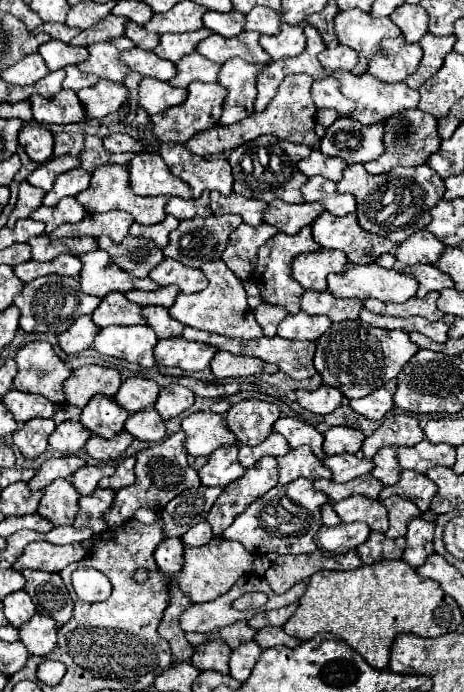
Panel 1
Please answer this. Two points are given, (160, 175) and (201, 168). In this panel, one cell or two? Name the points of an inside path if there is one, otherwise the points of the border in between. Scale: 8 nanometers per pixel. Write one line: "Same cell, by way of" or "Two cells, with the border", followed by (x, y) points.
Two cells, with the border (154, 150), (155, 153), (162, 157), (162, 160), (164, 160), (174, 176), (181, 178), (186, 184), (190, 185), (192, 191), (191, 199)

